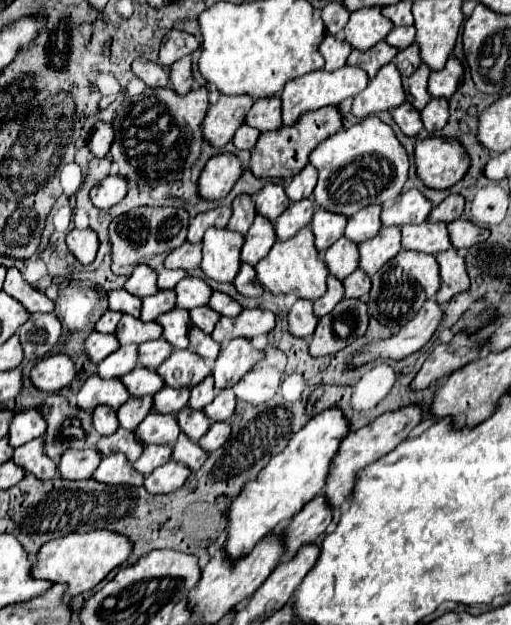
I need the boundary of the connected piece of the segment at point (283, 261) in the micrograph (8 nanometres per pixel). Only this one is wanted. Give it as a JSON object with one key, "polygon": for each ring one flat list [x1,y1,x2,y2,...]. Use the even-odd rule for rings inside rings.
{"polygon":[[303,227,293,239,287,241,275,241,275,245,271,247,269,255,255,265,257,271,257,279,259,283,273,291,273,293,295,293,301,299,319,299,325,289,327,289,327,277,329,277,329,269,327,263,321,259,321,253,315,247,315,237,311,227]]}

